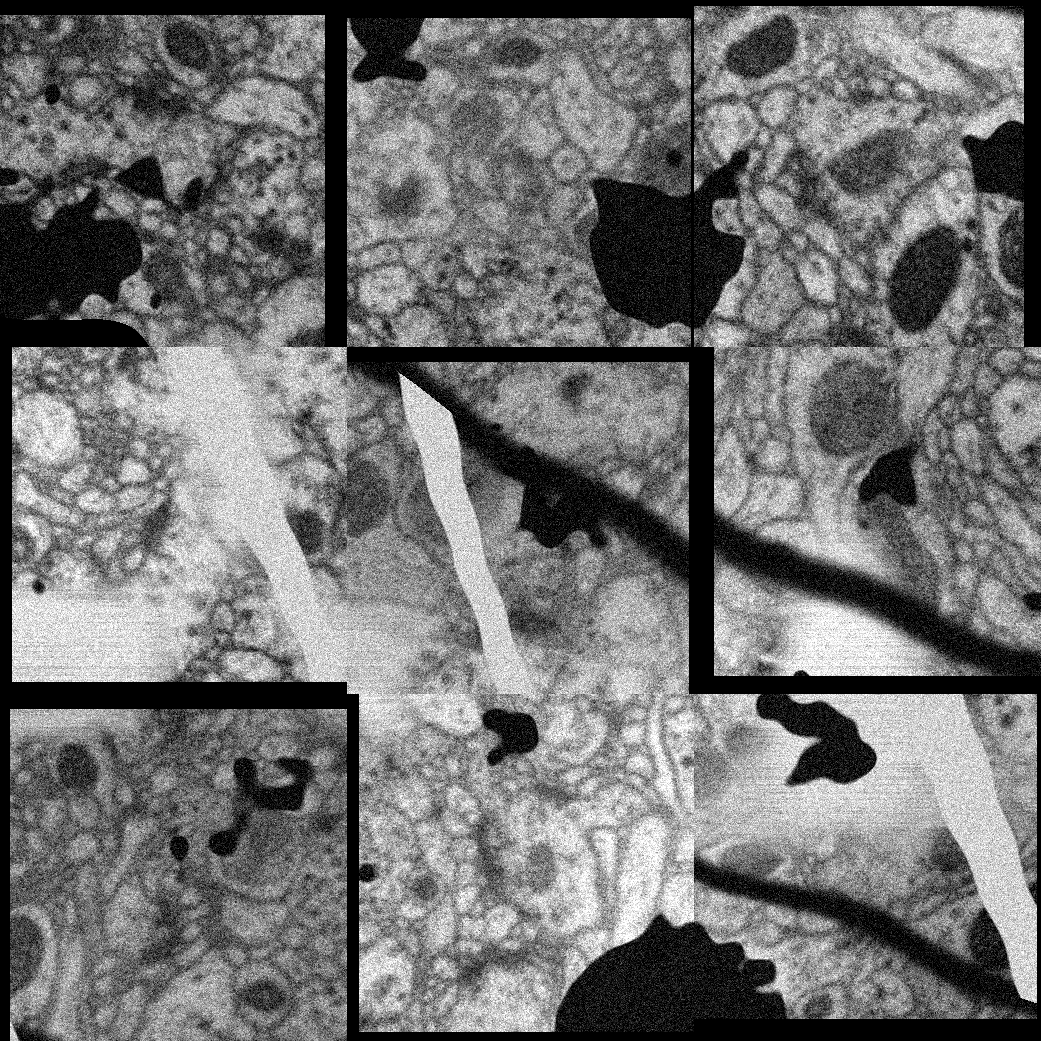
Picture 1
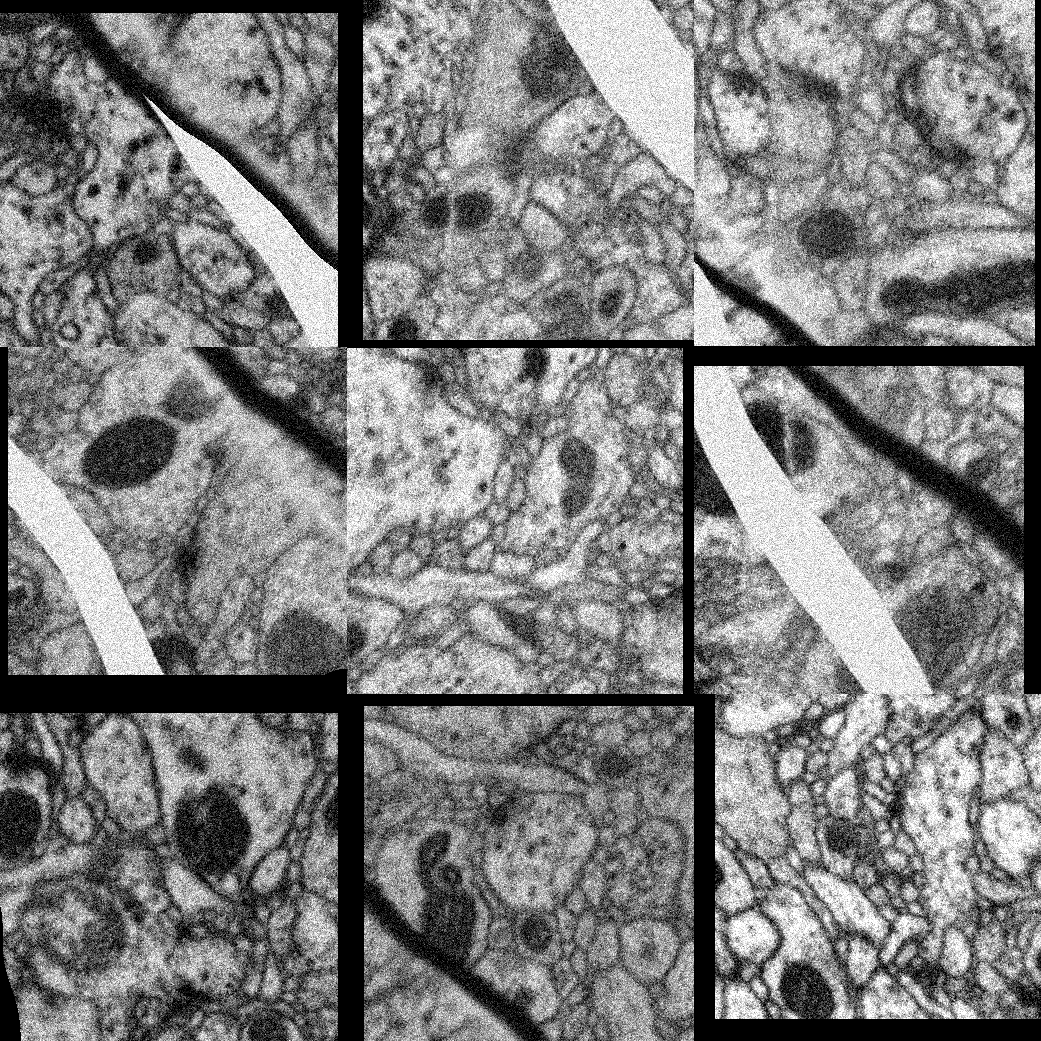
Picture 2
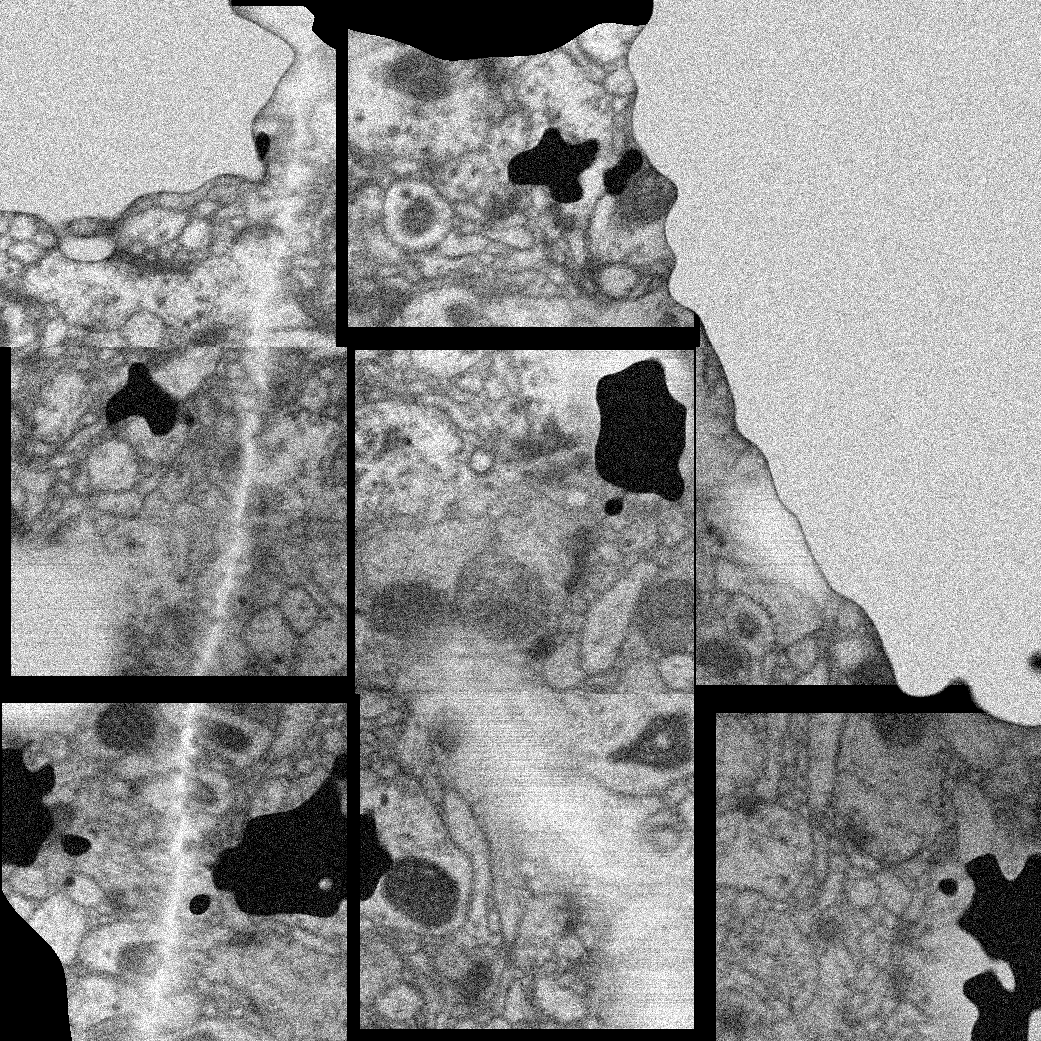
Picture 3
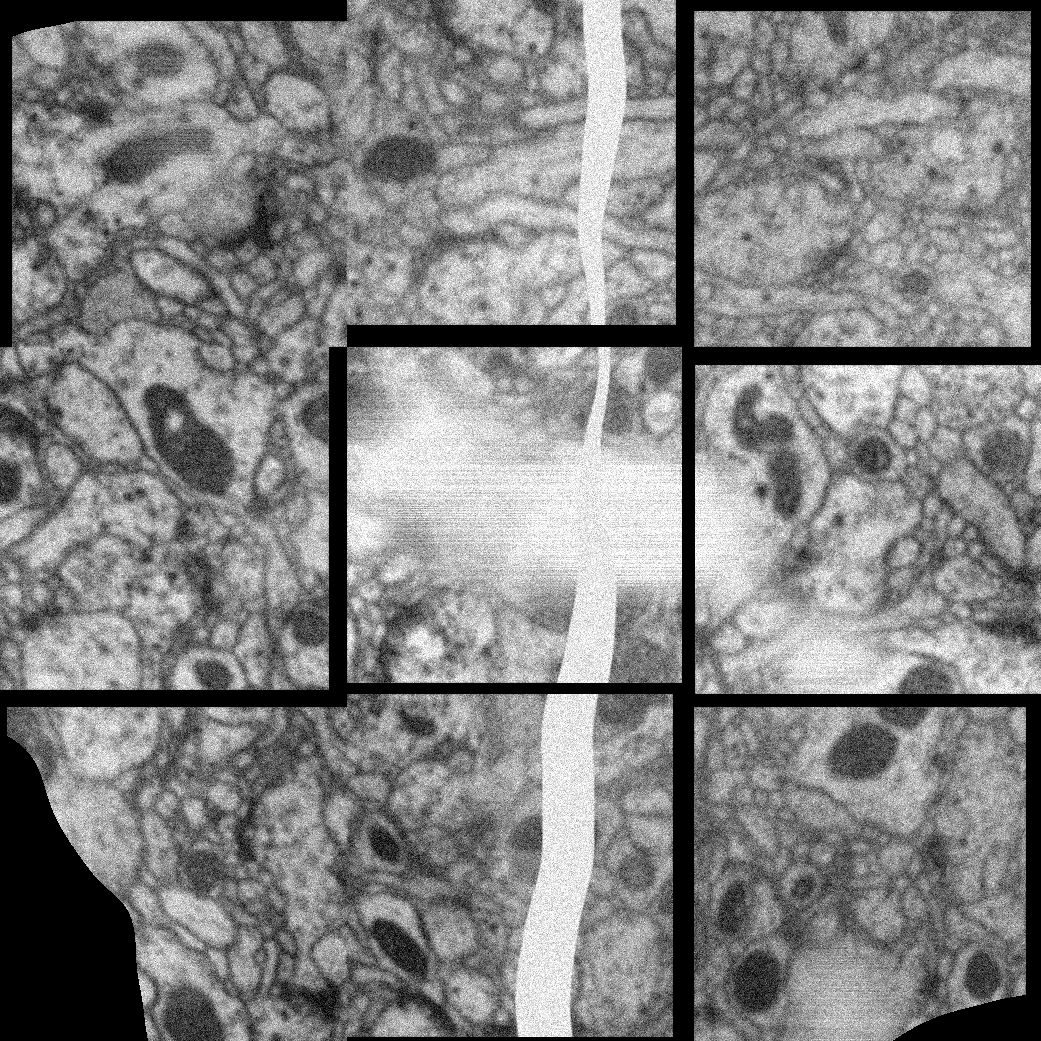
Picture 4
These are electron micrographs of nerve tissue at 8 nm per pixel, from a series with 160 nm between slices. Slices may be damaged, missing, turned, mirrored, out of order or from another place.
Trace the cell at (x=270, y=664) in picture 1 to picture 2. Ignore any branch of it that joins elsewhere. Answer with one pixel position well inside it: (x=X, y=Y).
(x=74, y=821)

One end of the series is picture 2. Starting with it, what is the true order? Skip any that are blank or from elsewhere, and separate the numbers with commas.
2, 4, 3, 1

